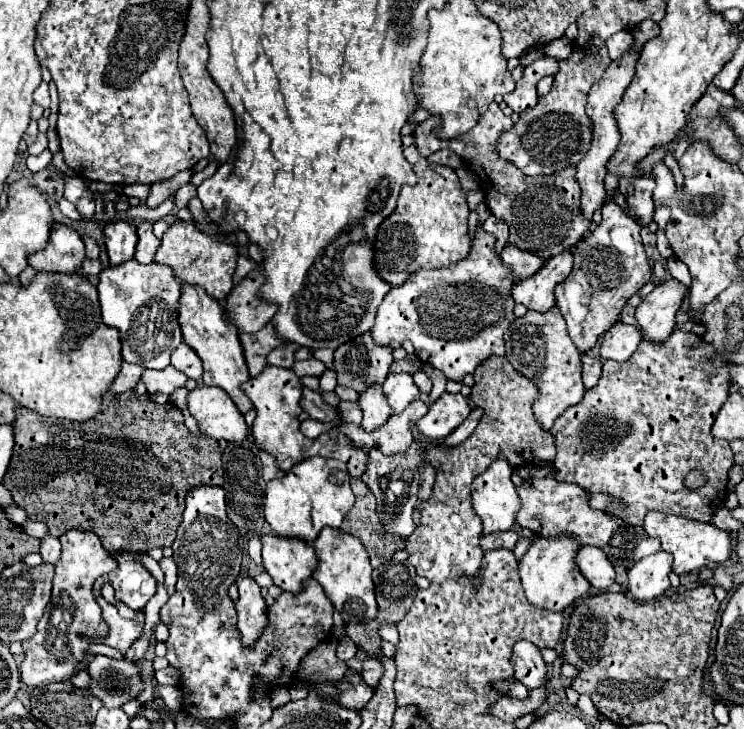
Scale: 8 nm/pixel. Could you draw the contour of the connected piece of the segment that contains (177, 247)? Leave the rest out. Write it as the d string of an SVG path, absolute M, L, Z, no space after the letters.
M176 220L164 232L162 246L158 248L154 260L160 262L160 264L168 264L182 282L198 284L198 286L202 286L206 290L206 294L210 298L222 302L230 294L230 290L234 288L232 274L236 270L238 248L234 244L226 244L226 242L222 242L218 238L212 238L210 234L198 230L194 222Z

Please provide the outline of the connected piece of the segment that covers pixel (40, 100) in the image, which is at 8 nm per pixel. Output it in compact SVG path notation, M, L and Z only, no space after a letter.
M42 82L42 84L36 88L36 92L34 92L34 102L40 104L42 108L48 108L48 106L50 106L50 94L48 94L48 84L46 84L46 82Z

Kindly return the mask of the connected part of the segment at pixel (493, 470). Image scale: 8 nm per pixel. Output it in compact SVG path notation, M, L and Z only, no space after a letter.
M498 458L498 462L492 462L492 466L472 482L472 508L482 520L484 534L506 532L516 522L522 502L510 476L512 468L504 458Z

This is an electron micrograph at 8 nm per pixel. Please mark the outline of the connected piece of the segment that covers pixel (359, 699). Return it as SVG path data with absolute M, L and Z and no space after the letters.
M346 672L346 678L350 680L350 684L346 682L340 682L340 690L342 690L342 696L338 698L338 702L342 706L348 706L348 708L362 708L374 694L374 690L362 682L362 678L356 674L356 672Z

